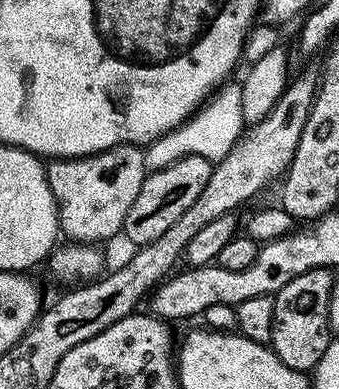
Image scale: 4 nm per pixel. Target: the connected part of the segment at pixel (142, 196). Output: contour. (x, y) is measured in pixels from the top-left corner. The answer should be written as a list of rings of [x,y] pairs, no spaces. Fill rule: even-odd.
[[[191,154],[161,170],[152,171],[139,188],[139,196],[135,196],[131,208],[127,208],[124,237],[129,237],[134,242],[132,245],[140,248],[163,236],[163,232],[167,232],[167,228],[171,228],[171,224],[175,224],[175,220],[179,220],[179,216],[183,216],[183,212],[195,204],[195,200],[199,200],[203,188],[207,188],[213,167],[214,163],[203,156]]]

